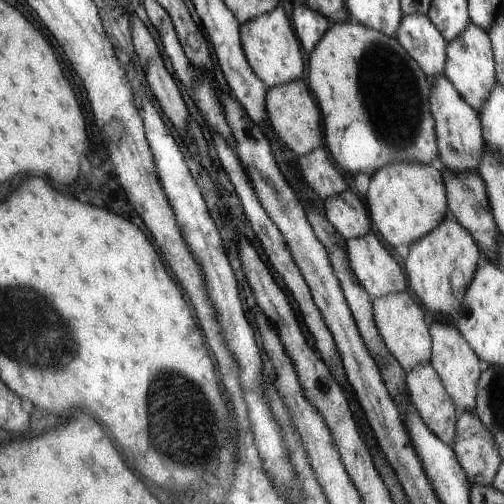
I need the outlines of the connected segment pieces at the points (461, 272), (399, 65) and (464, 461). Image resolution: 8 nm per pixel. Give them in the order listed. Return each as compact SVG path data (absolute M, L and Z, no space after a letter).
M448 213L443 222L409 246L408 258L404 266L408 271L408 280L412 290L418 294L432 312L438 312L452 319L450 311L457 311L463 304L467 288L471 286L475 272L478 271L478 258L480 249L478 242L465 229L459 221L450 220L452 214Z
M355 20L332 23L309 54L308 84L323 111L325 146L340 161L341 138L352 121L364 121L398 150L391 163L431 163L439 156L438 131L431 113L431 85L418 61L394 37Z
M475 411L461 413L455 444L455 455L471 484L492 486L502 460L495 437Z

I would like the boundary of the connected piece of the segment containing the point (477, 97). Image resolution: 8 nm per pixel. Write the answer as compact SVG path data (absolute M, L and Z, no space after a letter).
M468 24L462 34L447 43L447 62L444 74L452 81L460 94L464 96L467 103L476 112L479 112L485 100L488 100L491 95L492 87L495 86L498 80L490 34L477 24Z

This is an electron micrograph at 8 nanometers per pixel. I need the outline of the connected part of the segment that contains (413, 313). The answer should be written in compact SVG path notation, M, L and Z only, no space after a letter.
M407 291L375 298L372 304L373 319L378 332L405 372L409 373L420 363L428 363L431 359L433 340L431 332L428 332L428 324L426 324L420 304L416 304Z

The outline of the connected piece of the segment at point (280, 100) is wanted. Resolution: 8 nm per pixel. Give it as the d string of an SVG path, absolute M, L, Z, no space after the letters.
M302 78L267 89L265 107L271 126L275 128L275 132L287 148L297 157L307 155L322 144L321 110L318 110L318 106L314 104L314 98L310 96L310 90L302 82Z

